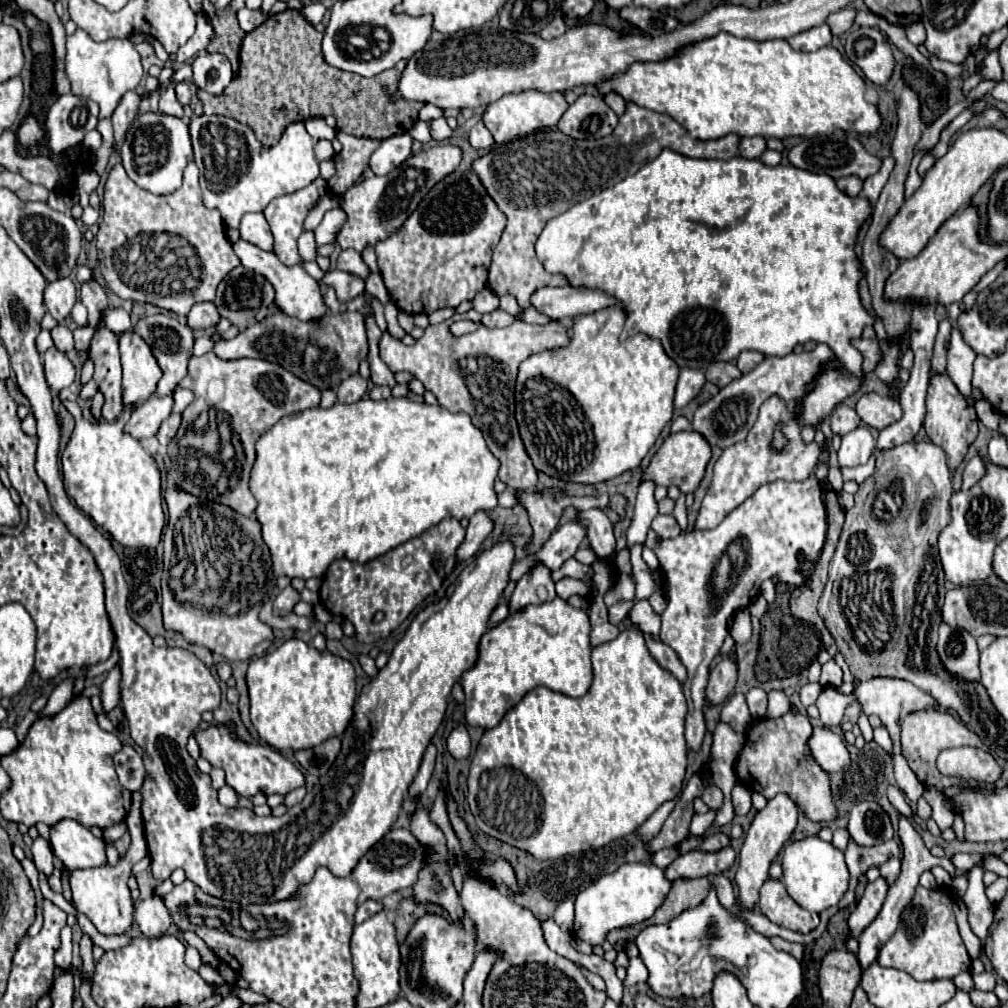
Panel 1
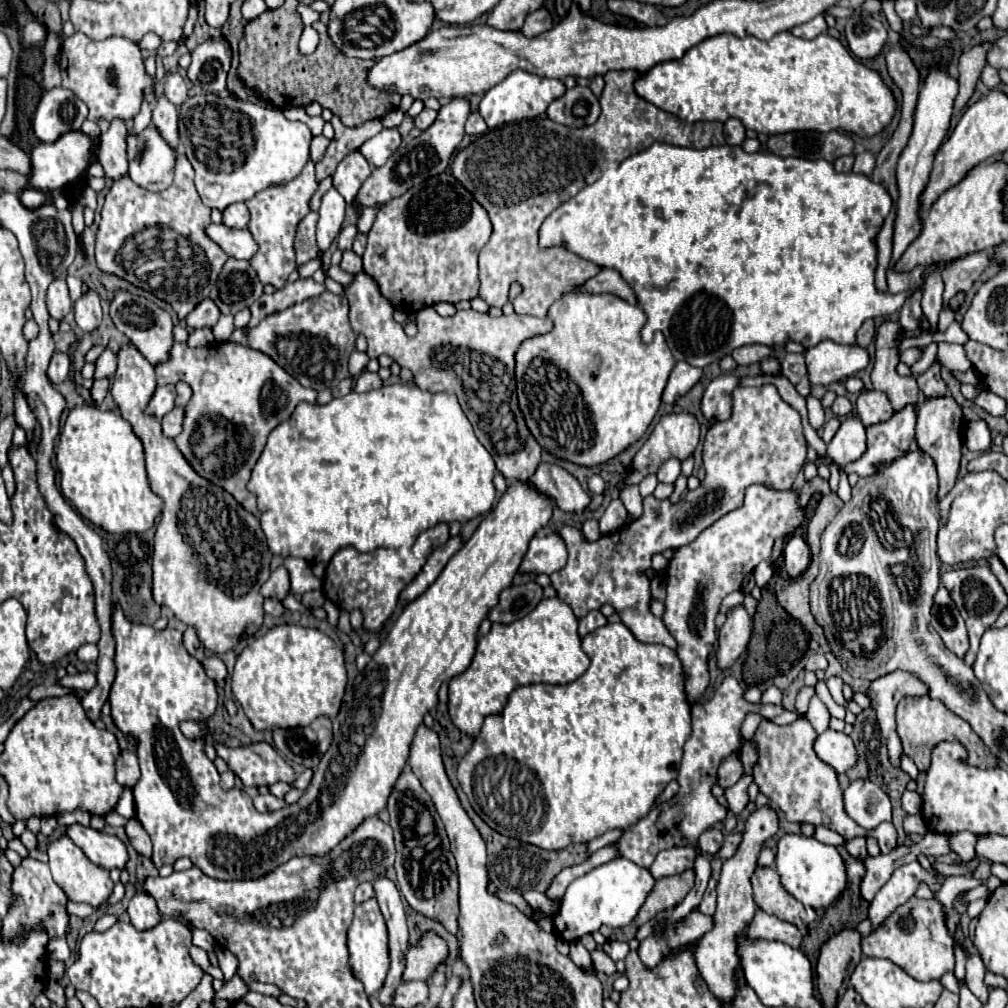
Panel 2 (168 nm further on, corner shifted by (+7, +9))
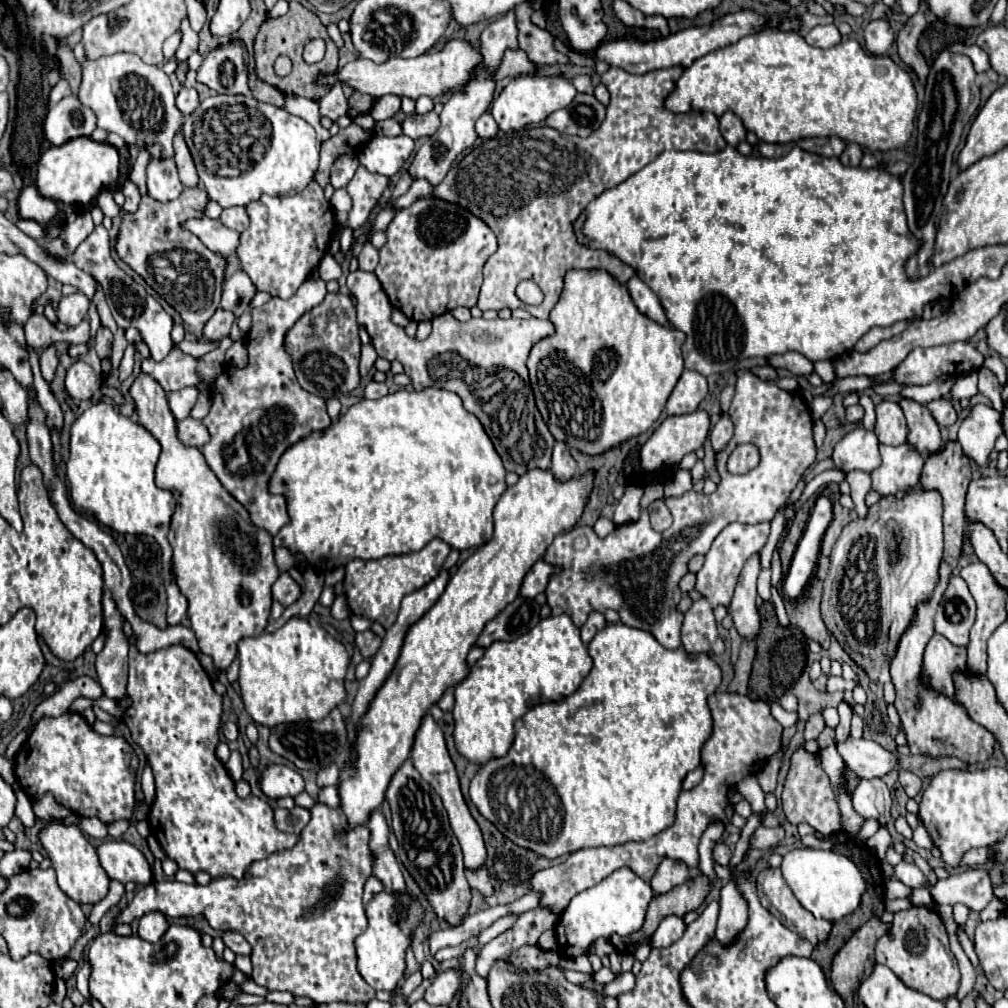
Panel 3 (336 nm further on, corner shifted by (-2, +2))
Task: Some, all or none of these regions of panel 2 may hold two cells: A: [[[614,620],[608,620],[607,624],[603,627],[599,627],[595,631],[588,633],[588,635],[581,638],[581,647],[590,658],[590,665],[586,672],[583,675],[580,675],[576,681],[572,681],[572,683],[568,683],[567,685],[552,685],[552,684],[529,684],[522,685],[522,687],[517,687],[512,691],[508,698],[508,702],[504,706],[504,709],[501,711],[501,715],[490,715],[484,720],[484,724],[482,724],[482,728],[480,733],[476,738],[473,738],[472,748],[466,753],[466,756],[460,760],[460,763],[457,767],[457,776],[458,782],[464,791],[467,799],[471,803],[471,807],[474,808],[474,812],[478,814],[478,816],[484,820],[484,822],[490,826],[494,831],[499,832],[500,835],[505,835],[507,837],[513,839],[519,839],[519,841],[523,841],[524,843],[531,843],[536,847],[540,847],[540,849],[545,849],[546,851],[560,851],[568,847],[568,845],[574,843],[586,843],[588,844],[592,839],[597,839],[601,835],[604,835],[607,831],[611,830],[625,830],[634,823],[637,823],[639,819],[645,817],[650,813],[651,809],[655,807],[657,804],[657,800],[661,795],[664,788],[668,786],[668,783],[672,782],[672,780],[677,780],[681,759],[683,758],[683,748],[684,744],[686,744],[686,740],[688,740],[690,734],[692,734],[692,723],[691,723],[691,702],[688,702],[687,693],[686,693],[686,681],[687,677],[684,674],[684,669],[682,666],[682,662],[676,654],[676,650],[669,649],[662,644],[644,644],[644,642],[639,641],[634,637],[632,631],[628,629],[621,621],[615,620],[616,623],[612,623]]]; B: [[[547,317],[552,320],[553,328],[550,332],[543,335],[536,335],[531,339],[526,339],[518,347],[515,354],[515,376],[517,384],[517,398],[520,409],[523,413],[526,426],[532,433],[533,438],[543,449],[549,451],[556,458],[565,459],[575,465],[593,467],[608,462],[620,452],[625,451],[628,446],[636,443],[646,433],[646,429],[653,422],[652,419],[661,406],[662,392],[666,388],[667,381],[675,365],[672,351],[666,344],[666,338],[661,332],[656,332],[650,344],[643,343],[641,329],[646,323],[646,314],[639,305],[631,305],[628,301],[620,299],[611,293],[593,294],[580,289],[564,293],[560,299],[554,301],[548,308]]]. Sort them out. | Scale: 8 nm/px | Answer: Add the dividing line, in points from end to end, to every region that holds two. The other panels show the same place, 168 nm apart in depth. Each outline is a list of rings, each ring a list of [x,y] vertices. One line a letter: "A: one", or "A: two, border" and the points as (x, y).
A: one
B: one

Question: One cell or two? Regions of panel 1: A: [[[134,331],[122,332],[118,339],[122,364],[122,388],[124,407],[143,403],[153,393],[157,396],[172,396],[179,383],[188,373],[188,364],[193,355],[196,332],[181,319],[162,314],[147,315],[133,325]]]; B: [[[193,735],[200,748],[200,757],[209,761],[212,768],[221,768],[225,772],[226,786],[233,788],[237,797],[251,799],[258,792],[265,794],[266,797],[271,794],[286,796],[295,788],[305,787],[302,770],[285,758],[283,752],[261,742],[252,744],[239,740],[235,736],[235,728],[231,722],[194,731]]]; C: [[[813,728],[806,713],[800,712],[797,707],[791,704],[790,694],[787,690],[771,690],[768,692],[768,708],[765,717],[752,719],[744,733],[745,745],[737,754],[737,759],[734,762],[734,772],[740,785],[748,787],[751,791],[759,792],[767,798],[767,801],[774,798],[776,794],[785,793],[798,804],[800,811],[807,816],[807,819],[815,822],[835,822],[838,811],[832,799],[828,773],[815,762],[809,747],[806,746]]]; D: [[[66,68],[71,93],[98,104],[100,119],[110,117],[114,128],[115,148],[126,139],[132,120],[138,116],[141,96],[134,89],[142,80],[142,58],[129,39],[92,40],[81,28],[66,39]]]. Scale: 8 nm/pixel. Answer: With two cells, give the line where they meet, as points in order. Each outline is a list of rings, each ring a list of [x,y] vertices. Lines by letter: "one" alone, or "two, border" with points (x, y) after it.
A: two, border (133, 331), (150, 347), (161, 370), (161, 376), (155, 389), (156, 392)
B: one
C: two, border (791, 704), (781, 715), (765, 717)
D: two, border (133, 91), (128, 90), (118, 100), (110, 117)

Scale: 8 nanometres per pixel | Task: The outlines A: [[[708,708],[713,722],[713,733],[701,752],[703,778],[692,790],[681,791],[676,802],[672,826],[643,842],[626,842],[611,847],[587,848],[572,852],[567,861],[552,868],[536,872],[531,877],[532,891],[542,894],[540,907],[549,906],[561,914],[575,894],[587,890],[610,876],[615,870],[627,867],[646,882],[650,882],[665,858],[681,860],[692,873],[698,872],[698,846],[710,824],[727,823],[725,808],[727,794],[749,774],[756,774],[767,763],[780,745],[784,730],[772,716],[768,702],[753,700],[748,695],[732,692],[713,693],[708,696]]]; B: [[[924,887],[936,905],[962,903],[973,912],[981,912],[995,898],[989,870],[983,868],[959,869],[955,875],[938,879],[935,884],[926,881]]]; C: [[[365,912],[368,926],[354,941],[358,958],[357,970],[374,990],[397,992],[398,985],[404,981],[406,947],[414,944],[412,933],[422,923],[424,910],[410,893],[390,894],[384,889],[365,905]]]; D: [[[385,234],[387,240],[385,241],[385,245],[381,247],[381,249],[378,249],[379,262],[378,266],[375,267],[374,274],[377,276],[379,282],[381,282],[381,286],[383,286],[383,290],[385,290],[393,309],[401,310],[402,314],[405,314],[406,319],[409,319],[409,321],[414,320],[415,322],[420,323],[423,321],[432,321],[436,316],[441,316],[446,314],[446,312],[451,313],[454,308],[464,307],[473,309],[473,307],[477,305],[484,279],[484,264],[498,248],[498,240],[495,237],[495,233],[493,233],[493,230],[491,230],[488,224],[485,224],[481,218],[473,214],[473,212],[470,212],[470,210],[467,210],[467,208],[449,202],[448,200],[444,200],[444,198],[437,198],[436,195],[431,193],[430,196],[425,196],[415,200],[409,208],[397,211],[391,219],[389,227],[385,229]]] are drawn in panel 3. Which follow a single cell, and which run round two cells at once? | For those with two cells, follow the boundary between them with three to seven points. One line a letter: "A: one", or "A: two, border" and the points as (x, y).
A: one
B: one
C: one
D: one

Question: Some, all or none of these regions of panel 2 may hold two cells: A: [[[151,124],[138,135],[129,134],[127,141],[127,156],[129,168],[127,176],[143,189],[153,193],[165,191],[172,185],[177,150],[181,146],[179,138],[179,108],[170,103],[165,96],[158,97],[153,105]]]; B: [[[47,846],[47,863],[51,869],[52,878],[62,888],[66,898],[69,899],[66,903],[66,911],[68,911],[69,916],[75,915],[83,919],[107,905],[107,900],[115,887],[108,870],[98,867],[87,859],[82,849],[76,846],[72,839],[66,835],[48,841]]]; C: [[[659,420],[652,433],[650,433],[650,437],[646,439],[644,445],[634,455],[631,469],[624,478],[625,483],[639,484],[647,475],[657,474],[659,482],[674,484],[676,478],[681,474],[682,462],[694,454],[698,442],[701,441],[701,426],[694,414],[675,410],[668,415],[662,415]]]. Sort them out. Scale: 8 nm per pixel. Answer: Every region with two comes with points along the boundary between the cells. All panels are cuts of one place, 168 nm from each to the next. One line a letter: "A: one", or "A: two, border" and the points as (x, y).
A: two, border (150, 125), (159, 132), (163, 140), (176, 152)
B: two, border (69, 900), (88, 902), (94, 907), (98, 906), (100, 908)
C: two, border (682, 461), (675, 456), (671, 456), (657, 469), (657, 473)

